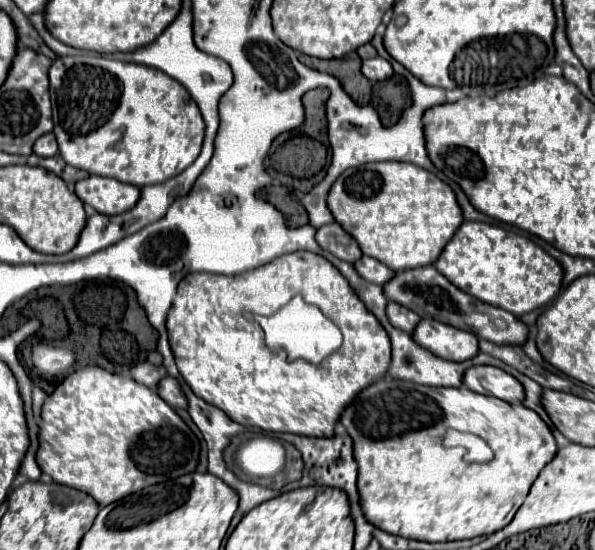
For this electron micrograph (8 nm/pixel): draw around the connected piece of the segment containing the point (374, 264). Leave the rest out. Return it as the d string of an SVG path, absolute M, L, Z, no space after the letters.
M362 255L356 263L354 263L358 275L370 283L376 283L376 285L382 285L386 283L386 279L390 279L394 275L394 271L390 271L386 265L382 265L380 261L376 259L370 259L366 255Z

